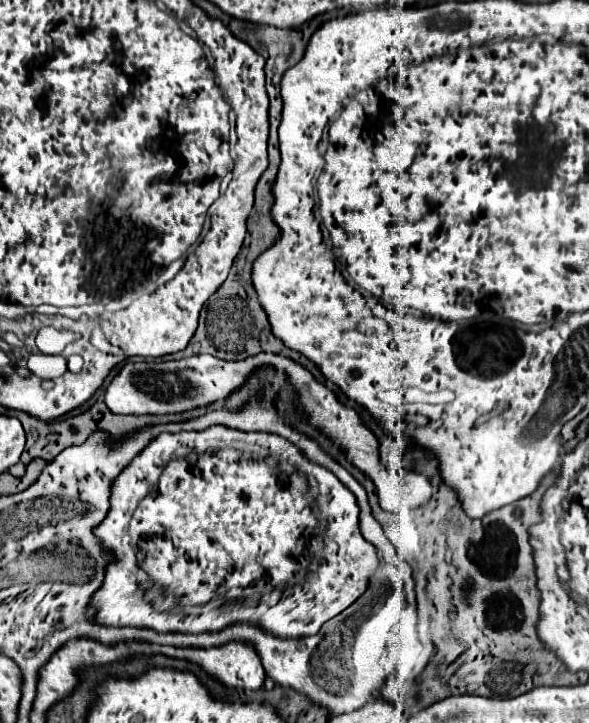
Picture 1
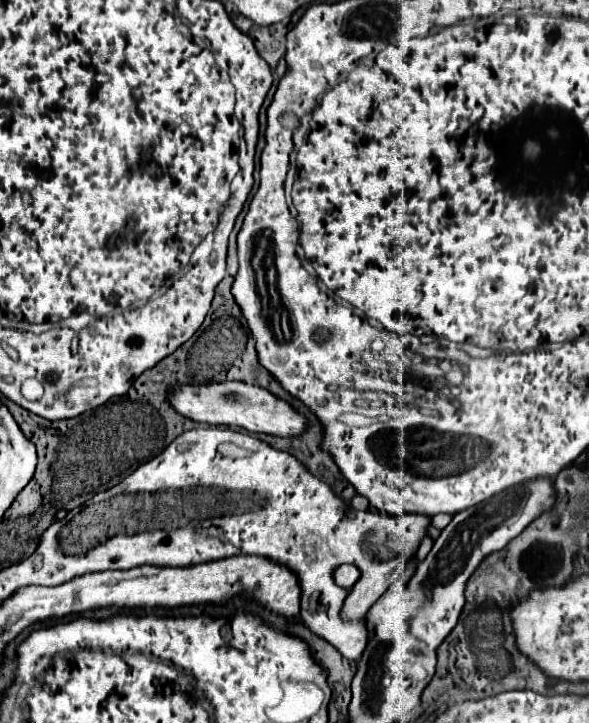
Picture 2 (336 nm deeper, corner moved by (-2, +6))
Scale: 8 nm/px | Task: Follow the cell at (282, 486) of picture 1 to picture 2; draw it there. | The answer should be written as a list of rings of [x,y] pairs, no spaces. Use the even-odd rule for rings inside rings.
[[[341,564],[333,572],[333,578],[335,578],[337,586],[341,586],[345,590],[351,590],[355,586],[355,582],[359,580],[359,576],[361,576],[359,568],[357,566],[351,566],[351,564]]]

